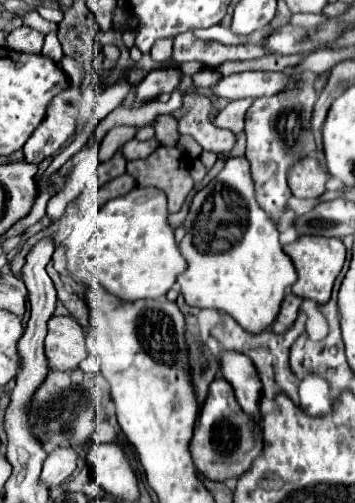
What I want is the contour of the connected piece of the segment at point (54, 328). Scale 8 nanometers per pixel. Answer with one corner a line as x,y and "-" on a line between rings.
54,316
48,322
46,358
56,370
76,370
88,356
82,326
70,316

